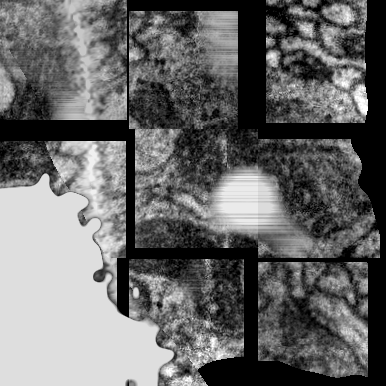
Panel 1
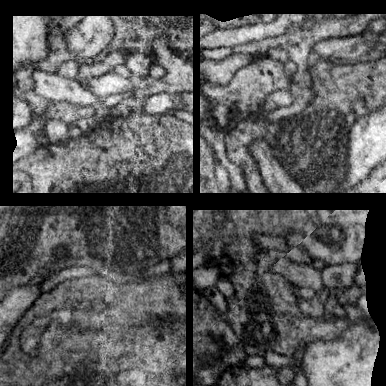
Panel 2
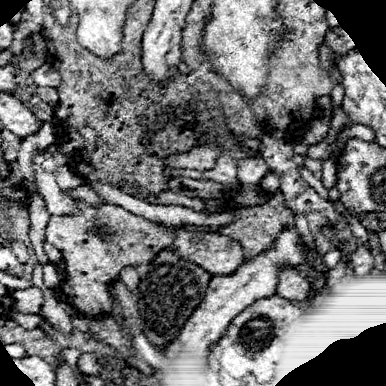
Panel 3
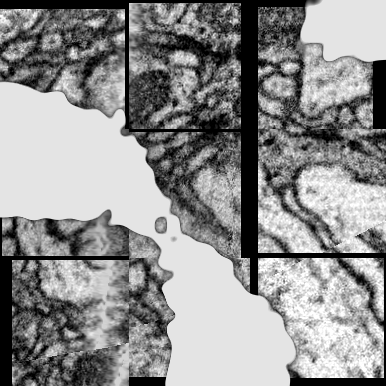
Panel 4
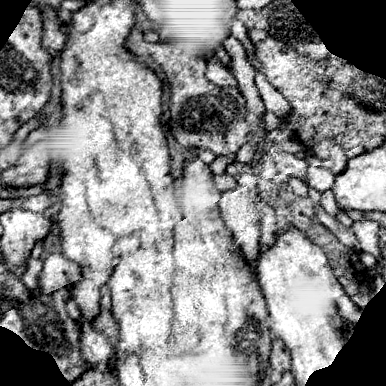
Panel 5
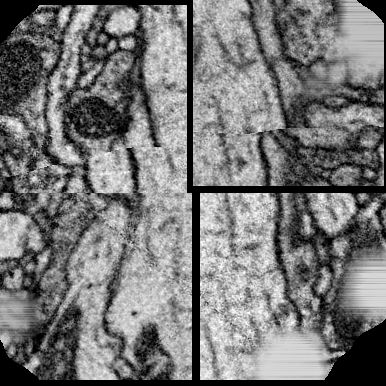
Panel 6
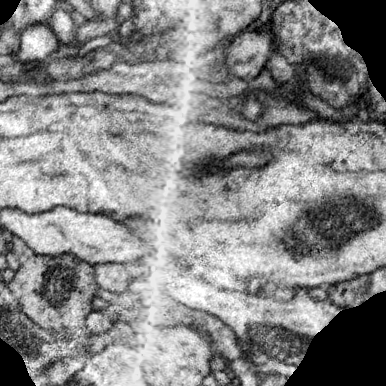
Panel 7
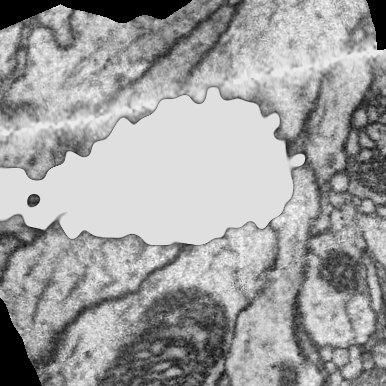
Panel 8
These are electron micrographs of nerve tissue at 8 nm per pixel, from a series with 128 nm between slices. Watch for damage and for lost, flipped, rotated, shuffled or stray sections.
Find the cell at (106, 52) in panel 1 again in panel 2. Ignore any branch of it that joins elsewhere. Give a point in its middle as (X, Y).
(275, 182)

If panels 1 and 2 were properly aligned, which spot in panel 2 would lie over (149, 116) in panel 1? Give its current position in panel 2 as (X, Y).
(183, 178)

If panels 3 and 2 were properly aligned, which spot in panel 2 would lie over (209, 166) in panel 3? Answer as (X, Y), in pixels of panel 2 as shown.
(198, 240)

